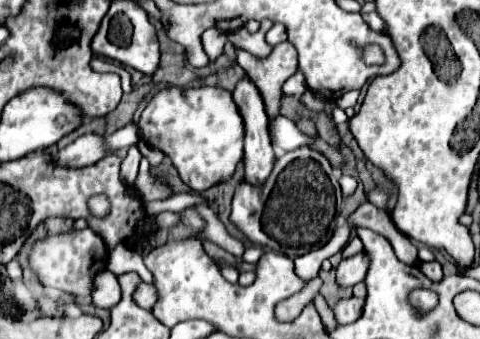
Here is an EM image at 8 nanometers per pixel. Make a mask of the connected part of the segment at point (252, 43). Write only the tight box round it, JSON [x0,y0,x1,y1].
[227,21,273,59]

